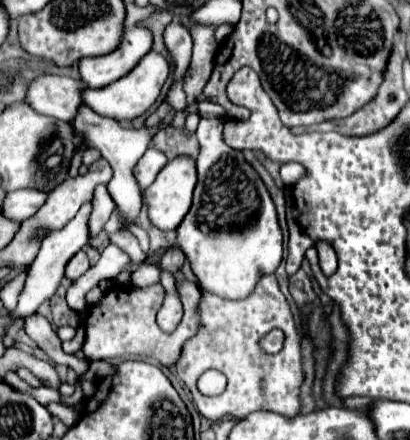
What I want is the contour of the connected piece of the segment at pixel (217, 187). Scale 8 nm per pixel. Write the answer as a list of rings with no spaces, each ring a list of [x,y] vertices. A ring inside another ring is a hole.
[[[200,119],[196,137],[200,143],[200,155],[196,159],[198,167],[198,183],[194,191],[194,203],[184,217],[184,223],[178,227],[178,247],[186,253],[194,275],[202,283],[202,287],[214,295],[224,299],[246,299],[260,277],[270,275],[282,261],[282,231],[278,225],[278,215],[274,201],[256,173],[256,169],[244,159],[242,151],[228,147],[222,141],[222,125],[224,121],[216,119]]]

